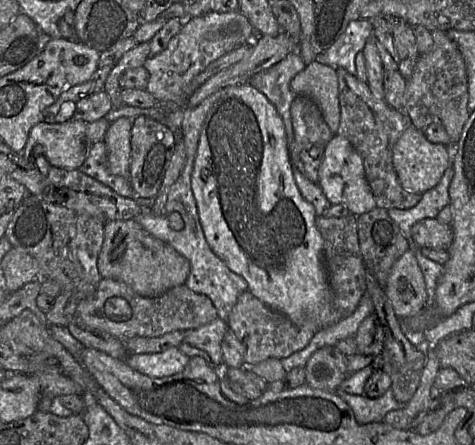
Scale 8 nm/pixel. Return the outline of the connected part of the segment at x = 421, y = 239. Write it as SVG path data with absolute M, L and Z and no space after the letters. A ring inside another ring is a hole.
M425 218L416 222L411 228L413 241L422 247L448 250L453 241L450 224L444 224L436 218Z

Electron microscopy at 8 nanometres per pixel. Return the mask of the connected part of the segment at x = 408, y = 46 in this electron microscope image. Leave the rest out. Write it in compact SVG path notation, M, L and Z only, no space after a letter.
M401 20L400 24L393 31L392 36L394 48L399 58L398 70L407 81L412 76L414 67L420 56L417 50L413 28Z

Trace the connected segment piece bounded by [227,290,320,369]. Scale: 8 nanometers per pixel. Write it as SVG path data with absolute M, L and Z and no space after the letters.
M248 290L238 297L227 319L227 324L245 346L243 364L245 369L268 358L289 357L305 348L320 330L315 321L306 321L303 325L293 323L287 316L271 309Z

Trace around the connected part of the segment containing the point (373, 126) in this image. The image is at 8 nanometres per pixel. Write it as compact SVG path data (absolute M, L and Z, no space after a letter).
M344 68L336 69L340 104L340 123L337 133L353 145L363 160L365 176L376 201L376 207L410 209L422 194L406 191L400 184L393 167L393 147L411 125L402 111L391 108L385 101L375 97L367 82L360 81Z

